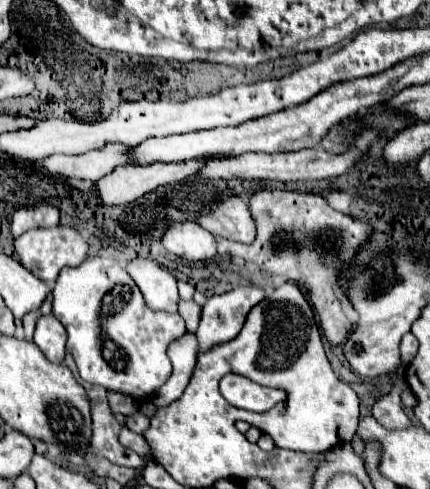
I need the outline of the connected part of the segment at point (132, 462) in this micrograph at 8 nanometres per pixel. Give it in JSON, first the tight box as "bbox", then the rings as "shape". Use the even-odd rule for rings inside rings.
{"bbox":[81,382,145,468],"shape":[[[81,382],[89,394],[91,400],[91,416],[93,416],[93,436],[91,446],[111,460],[117,466],[131,466],[131,468],[145,468],[145,458],[141,458],[137,452],[125,448],[119,442],[121,424],[115,420],[115,414],[109,408],[107,402],[107,390],[103,386],[93,386],[89,382]]]}

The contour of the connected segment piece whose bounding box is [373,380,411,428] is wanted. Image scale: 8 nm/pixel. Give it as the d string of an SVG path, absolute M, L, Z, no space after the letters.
M397 380L393 384L391 392L381 396L373 406L373 416L387 428L411 426L407 414L403 412L403 406L401 406L401 392L405 390L405 386L407 386L405 380Z

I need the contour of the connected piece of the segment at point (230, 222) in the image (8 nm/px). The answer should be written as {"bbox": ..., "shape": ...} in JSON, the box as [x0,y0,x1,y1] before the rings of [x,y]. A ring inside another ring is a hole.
{"bbox":[199,198,255,244],"shape":[[[227,198],[217,206],[217,210],[209,216],[203,216],[199,224],[215,236],[223,236],[227,240],[235,240],[241,244],[251,244],[255,240],[255,222],[247,204],[239,198]]]}

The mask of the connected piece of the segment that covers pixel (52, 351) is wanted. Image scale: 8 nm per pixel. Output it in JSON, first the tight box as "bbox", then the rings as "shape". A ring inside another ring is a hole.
{"bbox":[33,316,67,364],"shape":[[[41,316],[37,320],[33,342],[45,354],[47,360],[61,364],[65,360],[65,340],[67,332],[55,316]]]}

